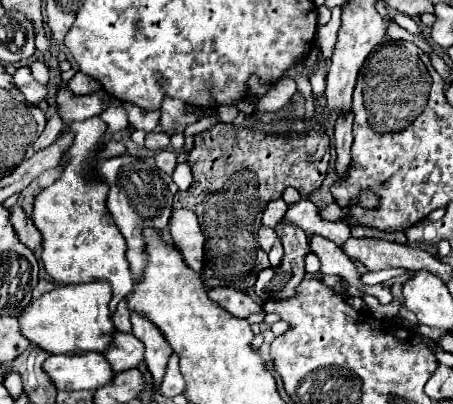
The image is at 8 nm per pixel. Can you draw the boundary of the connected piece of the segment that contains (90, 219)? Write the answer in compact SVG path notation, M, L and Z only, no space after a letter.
M94 116L84 122L74 122L64 130L76 132L74 144L64 156L66 170L60 180L44 188L34 200L32 220L42 234L42 262L46 272L58 284L106 280L112 286L110 312L114 314L118 302L132 292L134 278L126 260L126 240L106 208L108 186L90 176L92 164L96 162L94 154L102 142L106 124L98 116Z

